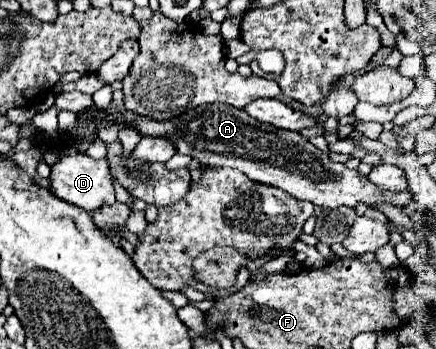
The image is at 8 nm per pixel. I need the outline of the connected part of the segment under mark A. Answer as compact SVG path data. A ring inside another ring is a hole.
M113 92L113 102L109 106L109 114L119 122L119 126L135 126L143 136L163 136L171 138L177 152L197 158L207 166L225 166L241 170L253 182L277 186L289 192L295 198L313 202L319 208L339 208L357 204L367 204L371 208L379 204L391 204L405 208L413 200L413 192L387 192L379 186L371 184L367 176L361 176L357 170L349 170L343 164L331 164L327 152L317 150L307 138L299 132L289 132L275 128L271 124L257 122L245 110L213 102L213 106L199 106L189 110L183 116L173 120L155 122L145 116L131 114L123 108L123 94Z

